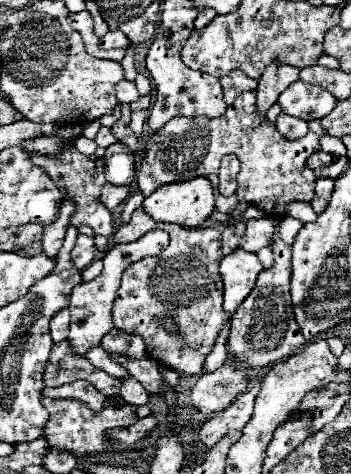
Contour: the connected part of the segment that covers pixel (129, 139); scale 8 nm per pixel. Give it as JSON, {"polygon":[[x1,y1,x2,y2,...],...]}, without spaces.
{"polygon":[[122,105,122,117,112,125,112,133,116,133,116,137,122,143,130,145,132,151,136,153,138,151,138,139,136,139,136,135,130,129,130,113,132,113,130,111,130,105]]}

